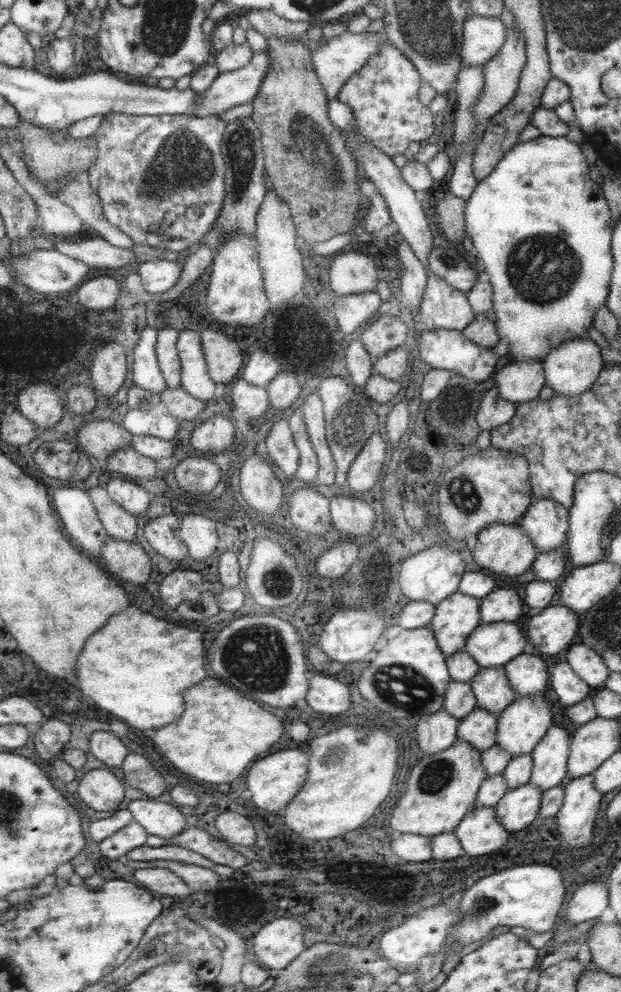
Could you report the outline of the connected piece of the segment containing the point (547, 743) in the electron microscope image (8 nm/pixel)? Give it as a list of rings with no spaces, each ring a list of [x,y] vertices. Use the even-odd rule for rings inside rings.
[[[551,723],[541,741],[530,754],[532,759],[531,784],[541,790],[566,780],[568,777],[566,762],[570,748],[570,739],[563,727]]]

